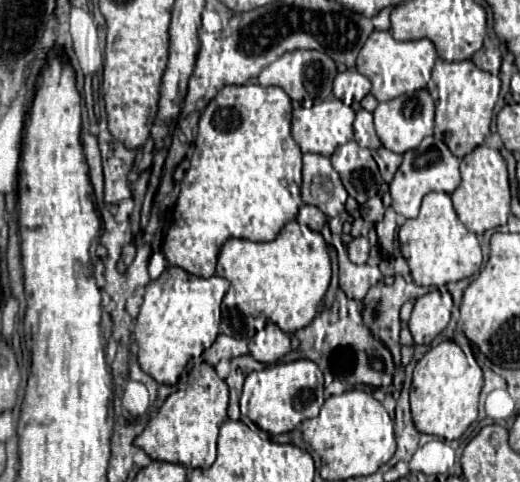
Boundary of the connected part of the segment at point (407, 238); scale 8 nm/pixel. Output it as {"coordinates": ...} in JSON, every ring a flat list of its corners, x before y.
{"coordinates":[[429,193,423,197,419,215,399,227,399,243,413,281,421,287,443,287,451,281,471,277,479,271,483,261,479,239,459,221,447,193]]}

